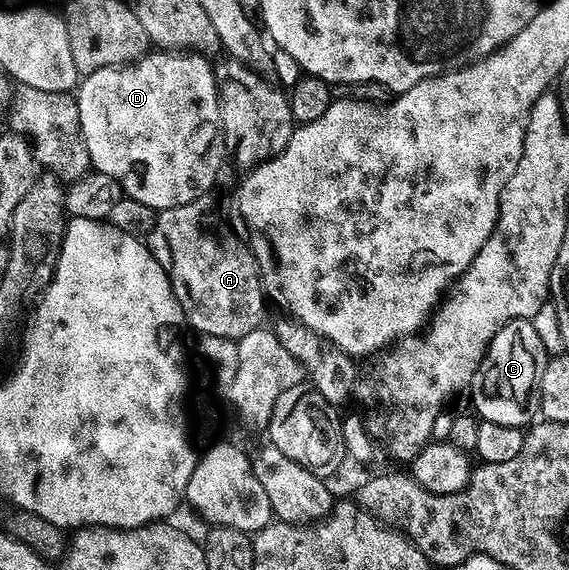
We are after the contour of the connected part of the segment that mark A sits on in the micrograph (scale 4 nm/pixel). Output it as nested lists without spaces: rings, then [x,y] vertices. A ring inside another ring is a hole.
[[[211,197],[195,198],[190,204],[178,204],[171,206],[165,210],[159,211],[156,215],[156,223],[154,228],[148,234],[146,245],[151,250],[153,256],[158,260],[158,264],[168,273],[168,279],[172,285],[174,296],[178,300],[178,304],[184,313],[184,321],[189,327],[196,329],[197,335],[209,334],[210,336],[224,336],[226,338],[235,338],[239,340],[242,336],[246,336],[248,332],[254,332],[261,329],[264,318],[264,282],[260,279],[260,266],[256,263],[256,258],[252,255],[252,250],[231,230],[230,227],[224,226],[222,219],[216,215],[216,210],[212,207]]]

